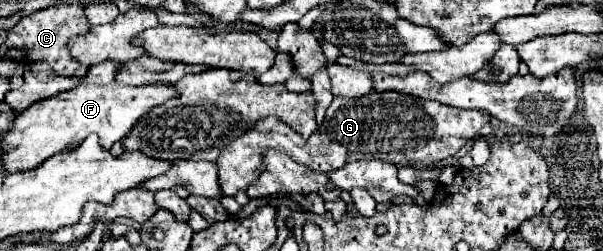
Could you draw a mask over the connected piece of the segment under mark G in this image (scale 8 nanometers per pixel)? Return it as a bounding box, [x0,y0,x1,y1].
[217,91,491,195]

